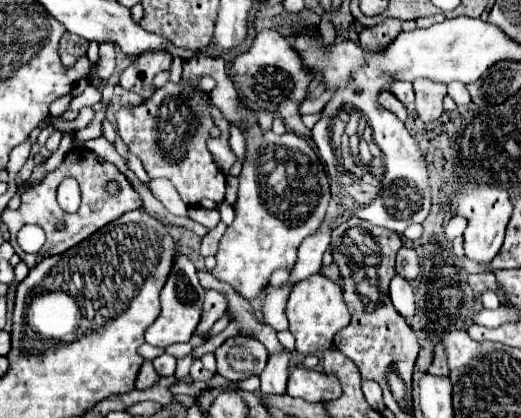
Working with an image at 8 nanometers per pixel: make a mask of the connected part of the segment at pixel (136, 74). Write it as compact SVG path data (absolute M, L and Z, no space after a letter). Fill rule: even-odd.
M146 51L146 55L138 55L138 59L134 59L126 71L122 71L120 85L138 93L142 99L148 99L154 93L154 75L166 71L170 63L172 55L168 51Z

